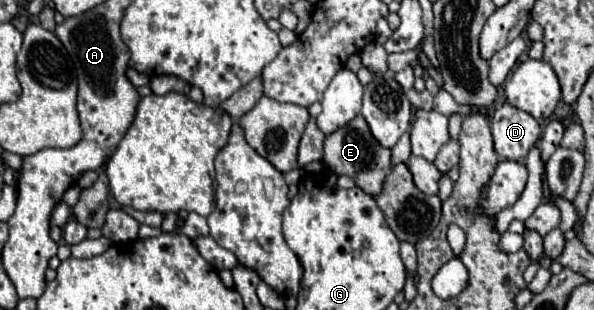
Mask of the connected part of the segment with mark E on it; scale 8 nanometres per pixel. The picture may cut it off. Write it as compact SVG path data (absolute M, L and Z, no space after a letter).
M356 116L352 122L348 122L346 126L338 128L336 132L326 136L324 162L336 174L352 176L356 180L356 184L364 192L368 192L372 196L376 196L380 192L384 176L392 170L392 166L390 166L390 150L388 148L380 148L380 144L370 134L370 128L368 128L368 124L366 124L366 120L362 116Z

